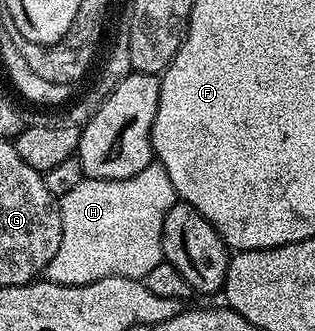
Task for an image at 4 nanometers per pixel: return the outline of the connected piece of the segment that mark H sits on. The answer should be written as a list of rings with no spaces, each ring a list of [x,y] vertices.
[[[156,160],[147,164],[143,172],[123,180],[85,177],[72,192],[67,192],[67,196],[59,199],[63,219],[59,252],[55,252],[51,264],[47,264],[44,277],[55,284],[68,286],[91,284],[111,276],[144,280],[147,272],[151,272],[151,268],[163,260],[163,219],[178,201],[171,176],[167,176],[167,168],[163,168],[163,164]]]

